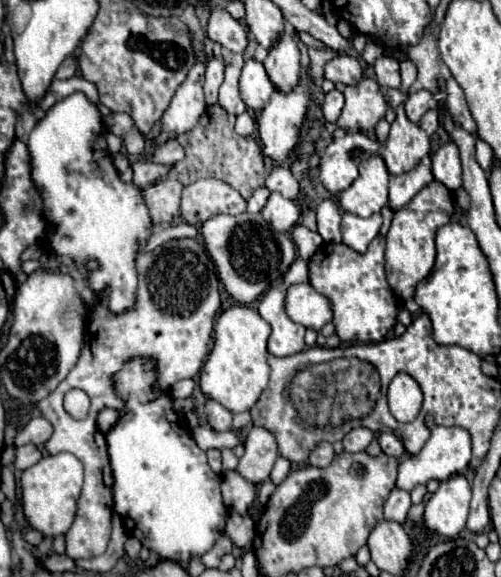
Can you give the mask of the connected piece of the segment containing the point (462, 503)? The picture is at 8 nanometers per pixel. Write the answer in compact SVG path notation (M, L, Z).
M463 475L439 483L439 489L431 495L423 513L423 529L441 537L457 537L469 515L471 487Z

